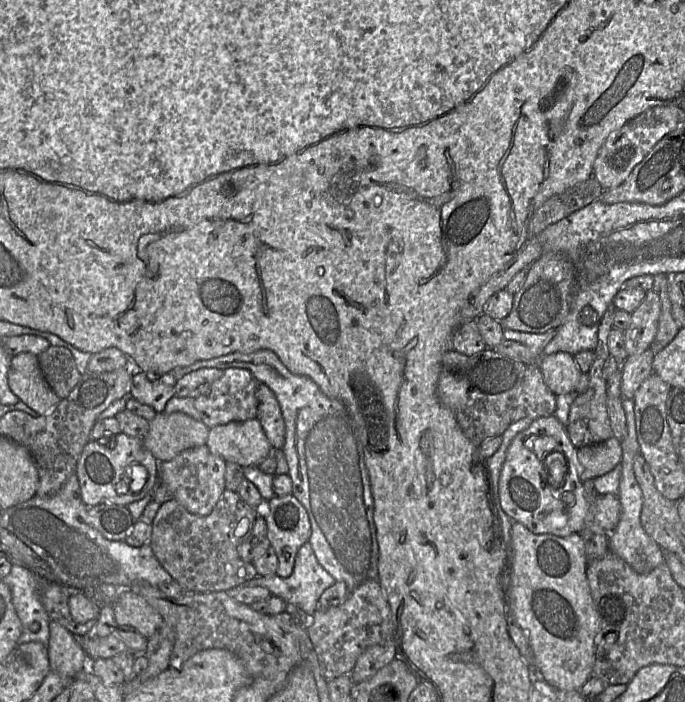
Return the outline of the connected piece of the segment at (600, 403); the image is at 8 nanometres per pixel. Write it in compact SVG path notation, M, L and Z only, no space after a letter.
M612 303L601 319L597 332L597 345L594 349L595 357L588 371L589 385L583 393L575 394L575 399L570 406L566 428L571 442L576 448L601 443L613 437L607 410L606 380L603 377L602 369L610 356L607 341L609 332L613 328L613 314L616 310Z

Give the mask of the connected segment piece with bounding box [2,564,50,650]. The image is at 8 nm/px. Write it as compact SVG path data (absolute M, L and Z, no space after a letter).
M12 564L2 581L11 591L12 604L22 624L17 644L40 642L48 650L50 618L39 599L40 578L30 570Z

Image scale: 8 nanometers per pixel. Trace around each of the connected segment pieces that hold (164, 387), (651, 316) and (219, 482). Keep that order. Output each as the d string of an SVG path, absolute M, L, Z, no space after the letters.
M135 370L129 397L162 413L168 401L175 396L176 382L171 374L150 375Z
M653 290L646 291L640 305L631 313L631 322L624 332L627 355L640 354L650 348L658 331L661 301Z
M206 444L187 449L159 465L159 483L190 513L209 515L225 491L226 461L210 452Z

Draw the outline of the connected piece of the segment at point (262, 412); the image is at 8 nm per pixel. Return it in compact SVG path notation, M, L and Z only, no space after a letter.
M258 384L255 395L258 400L256 419L260 422L271 446L282 450L285 441L285 423L275 394L266 385Z

